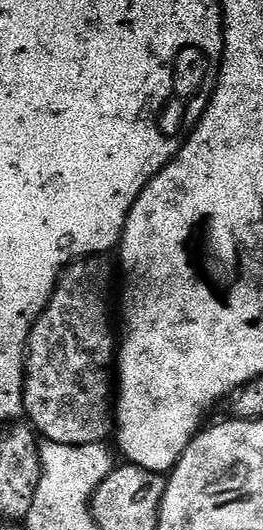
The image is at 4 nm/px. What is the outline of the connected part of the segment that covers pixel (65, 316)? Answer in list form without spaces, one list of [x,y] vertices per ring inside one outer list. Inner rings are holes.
[[[86,256],[64,269],[57,280],[57,289],[29,335],[23,412],[42,441],[89,446],[108,441],[114,431],[113,367],[119,340],[115,335],[114,313],[113,316],[109,313],[113,268],[105,260],[108,259]]]

